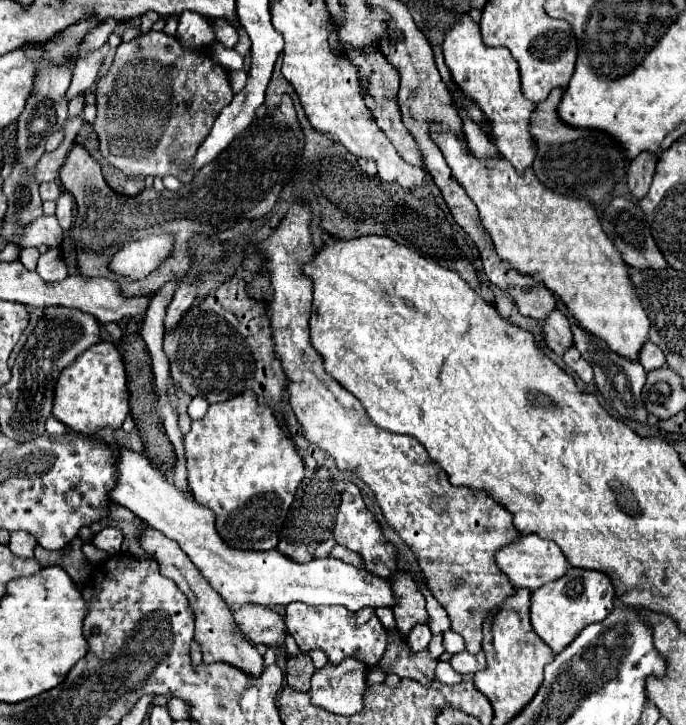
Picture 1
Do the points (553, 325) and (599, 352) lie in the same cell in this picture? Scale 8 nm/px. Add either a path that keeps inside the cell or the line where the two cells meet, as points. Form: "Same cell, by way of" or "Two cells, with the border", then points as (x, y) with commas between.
Two cells, with the border (556, 308), (560, 309), (561, 313), (565, 315), (565, 317), (569, 320), (570, 330), (573, 334), (572, 346)

